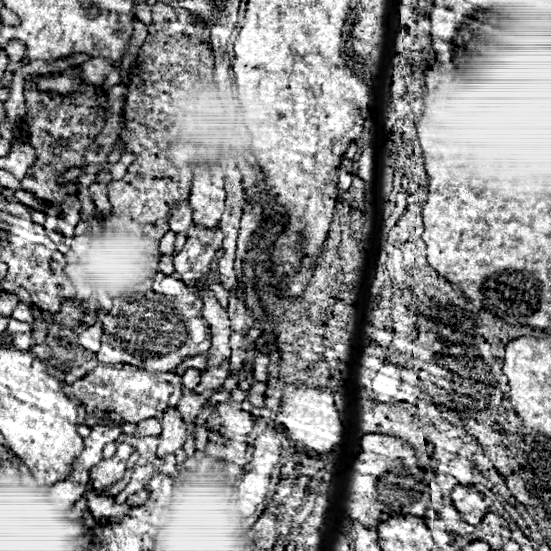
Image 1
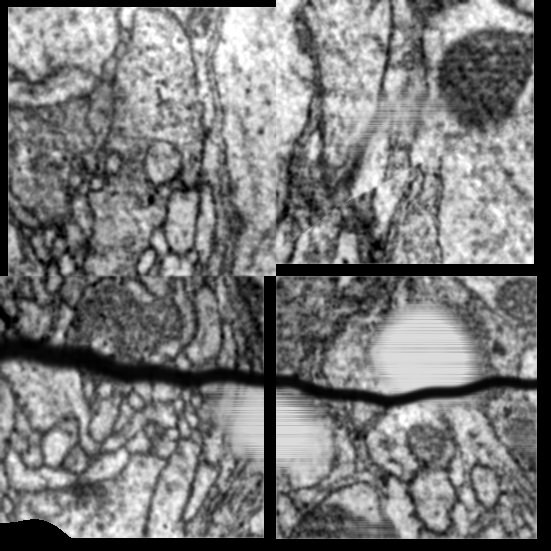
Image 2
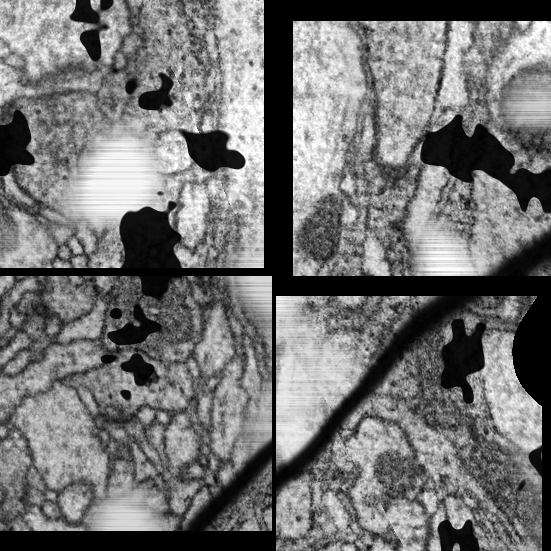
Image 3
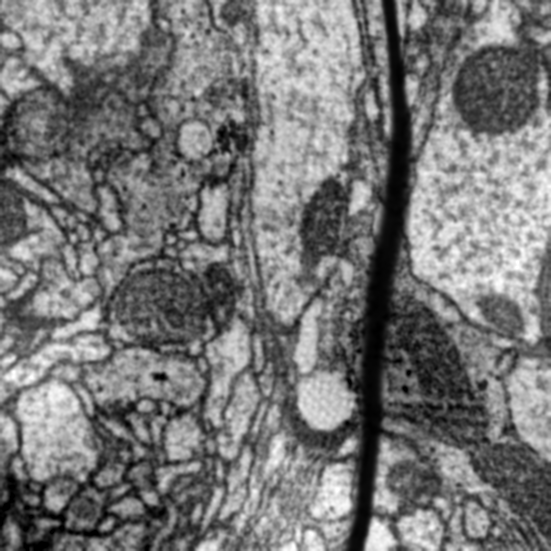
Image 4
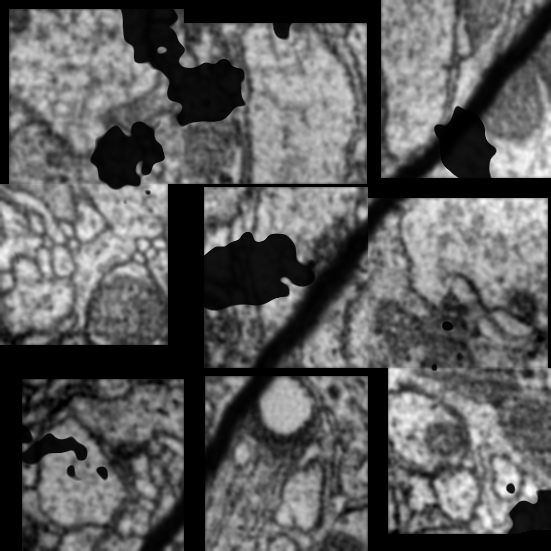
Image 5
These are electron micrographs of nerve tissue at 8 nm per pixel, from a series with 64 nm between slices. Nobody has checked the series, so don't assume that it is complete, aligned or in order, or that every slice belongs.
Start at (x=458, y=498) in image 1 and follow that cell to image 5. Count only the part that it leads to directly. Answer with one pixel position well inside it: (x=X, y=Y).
(x=508, y=478)

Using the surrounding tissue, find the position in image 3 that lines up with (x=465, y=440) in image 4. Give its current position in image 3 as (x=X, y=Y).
(x=447, y=431)

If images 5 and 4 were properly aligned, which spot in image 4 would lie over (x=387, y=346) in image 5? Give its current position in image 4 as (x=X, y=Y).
(x=393, y=332)

